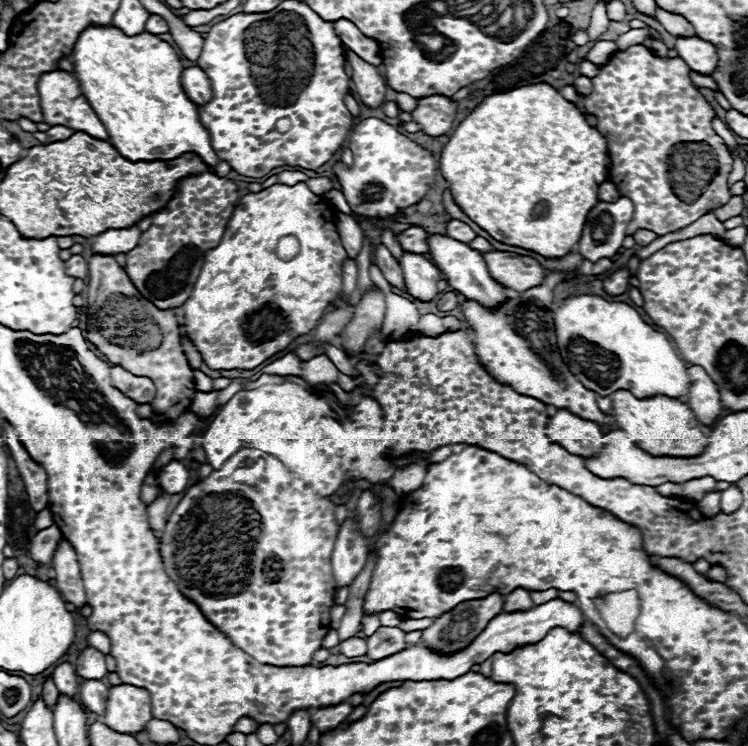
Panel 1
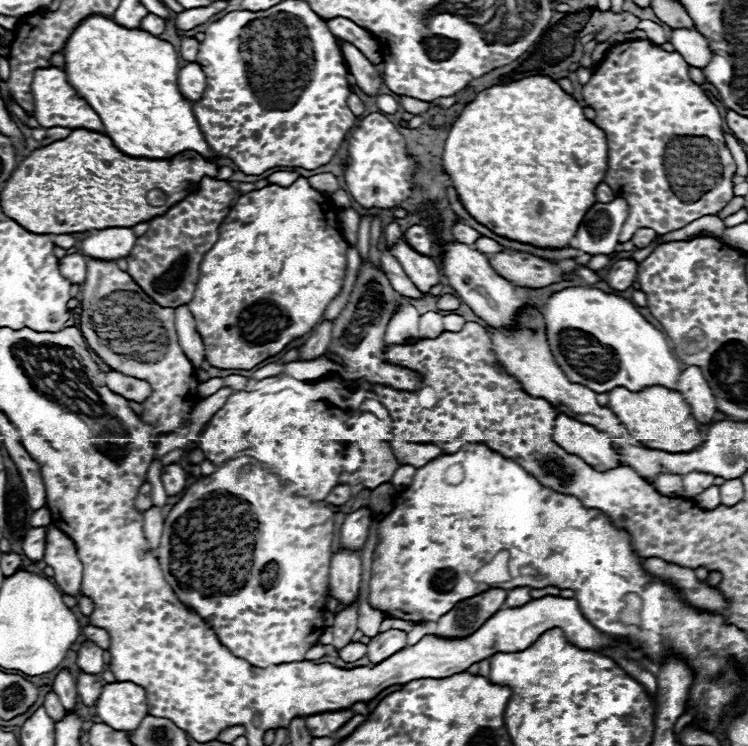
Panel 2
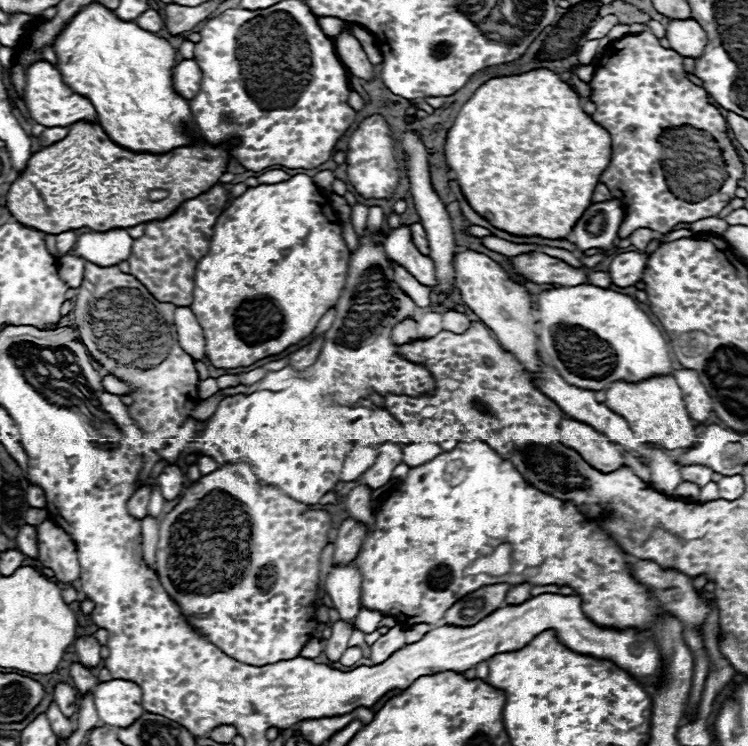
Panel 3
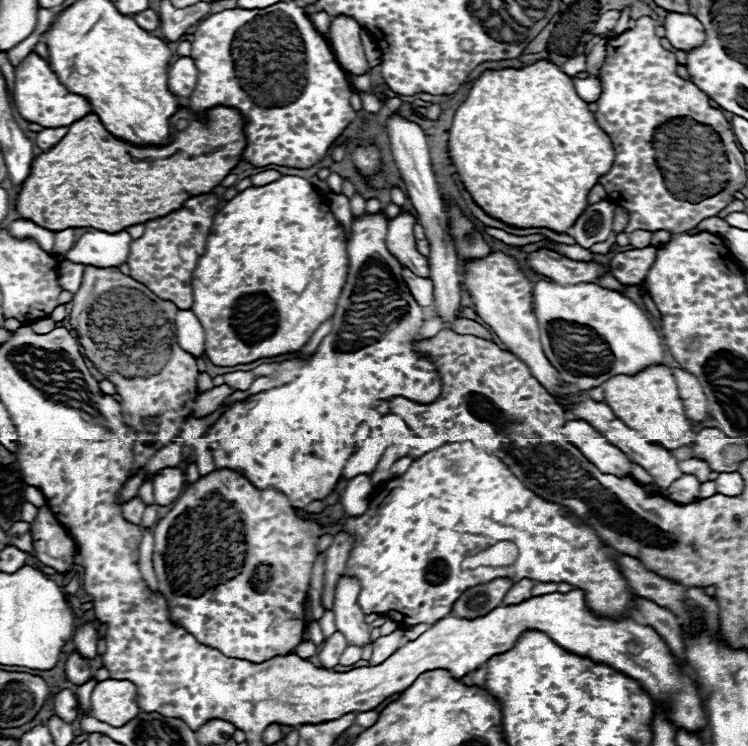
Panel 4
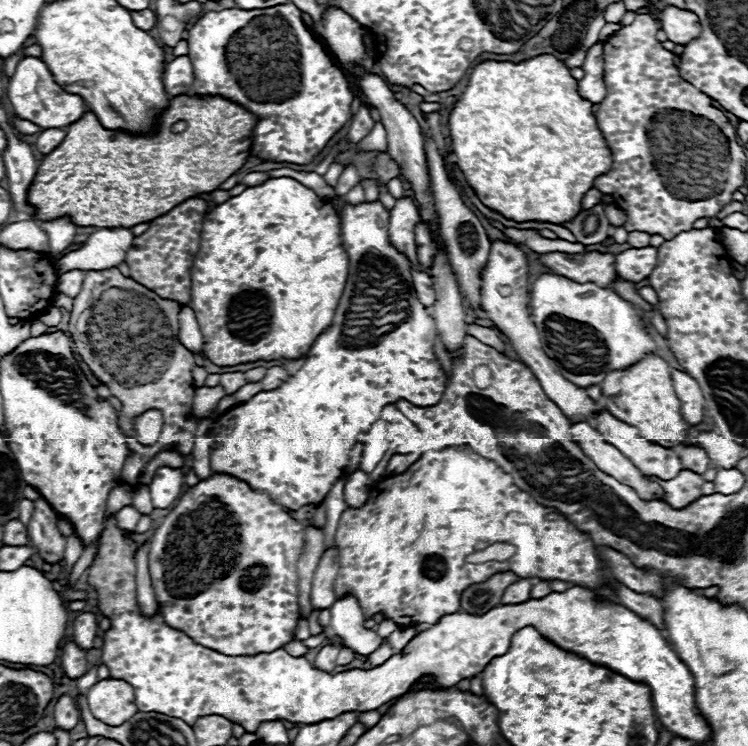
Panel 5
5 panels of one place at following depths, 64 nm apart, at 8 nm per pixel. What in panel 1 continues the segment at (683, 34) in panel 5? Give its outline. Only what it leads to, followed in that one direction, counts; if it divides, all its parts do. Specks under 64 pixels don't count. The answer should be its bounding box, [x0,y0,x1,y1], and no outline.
[676,38,718,76]

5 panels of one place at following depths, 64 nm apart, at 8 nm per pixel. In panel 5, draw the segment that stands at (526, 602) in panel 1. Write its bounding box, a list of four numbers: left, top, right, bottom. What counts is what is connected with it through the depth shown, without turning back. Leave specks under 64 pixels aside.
[502,578,532,604]

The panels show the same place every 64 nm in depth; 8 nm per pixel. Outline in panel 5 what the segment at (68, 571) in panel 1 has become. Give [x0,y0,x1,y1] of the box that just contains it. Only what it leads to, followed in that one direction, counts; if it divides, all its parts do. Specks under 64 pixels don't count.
[28,498,68,564]

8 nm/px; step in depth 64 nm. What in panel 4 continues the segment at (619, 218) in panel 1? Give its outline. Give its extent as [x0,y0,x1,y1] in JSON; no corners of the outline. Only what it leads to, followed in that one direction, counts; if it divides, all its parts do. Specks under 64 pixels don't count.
[568,200,616,248]

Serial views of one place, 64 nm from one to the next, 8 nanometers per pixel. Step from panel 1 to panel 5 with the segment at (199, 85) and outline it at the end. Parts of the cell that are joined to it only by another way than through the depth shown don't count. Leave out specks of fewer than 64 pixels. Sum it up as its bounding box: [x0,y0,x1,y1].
[164,56,194,96]

